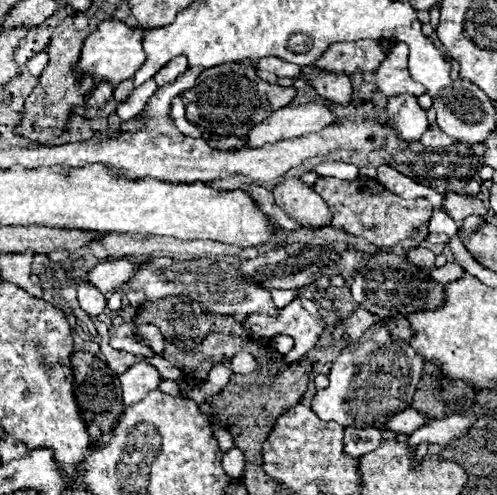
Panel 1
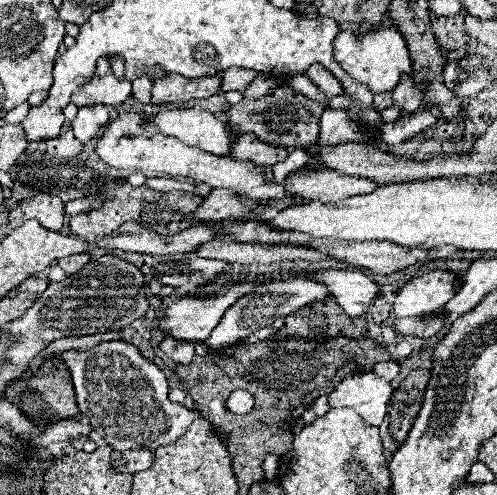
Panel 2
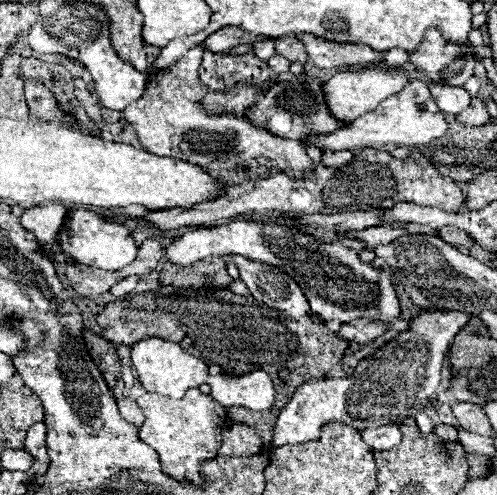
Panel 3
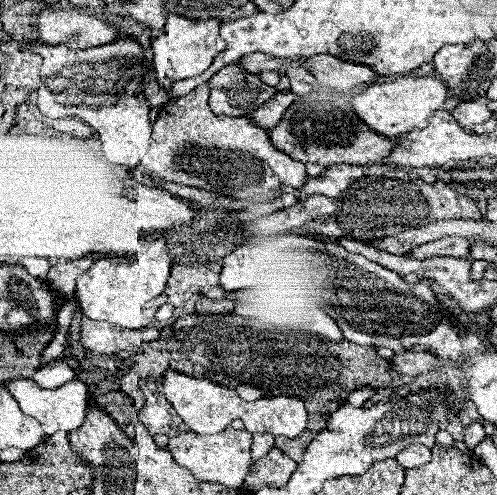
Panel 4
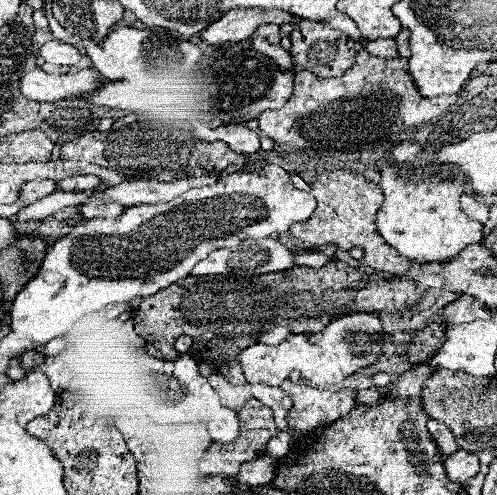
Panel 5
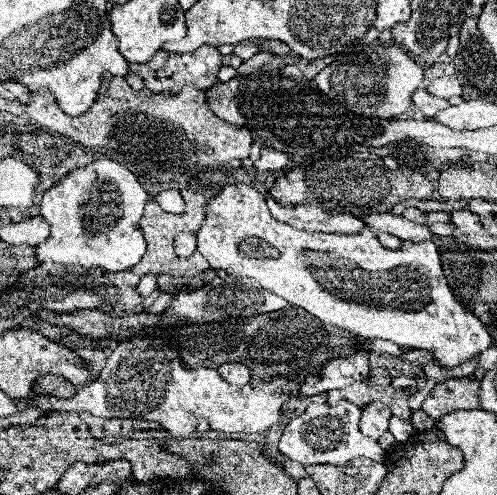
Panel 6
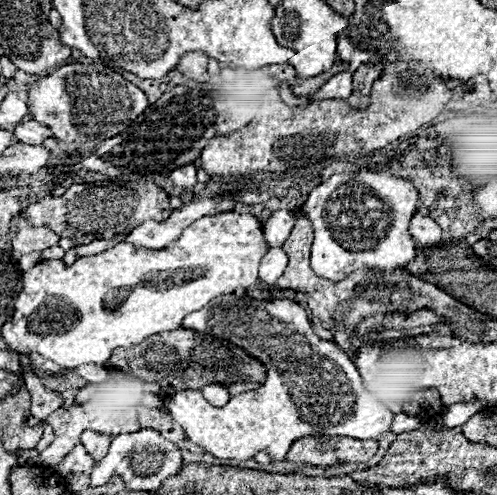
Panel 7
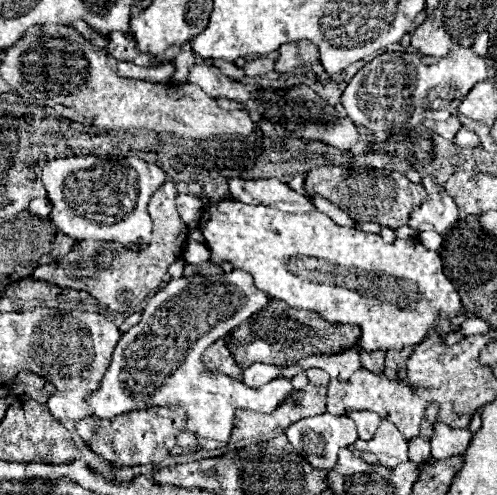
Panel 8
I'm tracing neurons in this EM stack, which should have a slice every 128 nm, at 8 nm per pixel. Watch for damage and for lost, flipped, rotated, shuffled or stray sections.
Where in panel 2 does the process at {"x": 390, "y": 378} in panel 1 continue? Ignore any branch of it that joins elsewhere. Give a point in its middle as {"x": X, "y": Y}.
{"x": 125, "y": 399}

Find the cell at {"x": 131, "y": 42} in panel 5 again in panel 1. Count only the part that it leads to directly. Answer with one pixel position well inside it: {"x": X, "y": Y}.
{"x": 297, "y": 120}

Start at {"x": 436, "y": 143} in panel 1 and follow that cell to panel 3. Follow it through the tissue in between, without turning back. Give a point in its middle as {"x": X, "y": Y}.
{"x": 476, "y": 115}

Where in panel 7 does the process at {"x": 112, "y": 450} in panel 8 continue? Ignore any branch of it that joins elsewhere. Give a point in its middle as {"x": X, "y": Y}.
{"x": 324, "y": 451}

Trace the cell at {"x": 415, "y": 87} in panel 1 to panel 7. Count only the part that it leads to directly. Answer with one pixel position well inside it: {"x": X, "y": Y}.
{"x": 16, "y": 4}

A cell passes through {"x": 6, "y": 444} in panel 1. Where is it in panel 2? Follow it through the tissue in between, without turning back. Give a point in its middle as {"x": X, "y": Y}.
{"x": 479, "y": 473}

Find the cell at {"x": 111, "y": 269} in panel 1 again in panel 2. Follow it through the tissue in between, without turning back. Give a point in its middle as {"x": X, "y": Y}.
{"x": 353, "y": 291}

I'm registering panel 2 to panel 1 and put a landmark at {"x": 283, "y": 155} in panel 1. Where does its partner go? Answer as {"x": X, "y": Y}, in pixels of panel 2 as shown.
{"x": 217, "y": 169}

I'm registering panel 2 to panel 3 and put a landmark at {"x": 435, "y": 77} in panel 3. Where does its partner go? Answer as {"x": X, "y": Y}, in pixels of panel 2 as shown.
{"x": 102, "y": 100}

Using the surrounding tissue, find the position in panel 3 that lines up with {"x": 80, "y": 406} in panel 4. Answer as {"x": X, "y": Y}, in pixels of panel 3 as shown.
{"x": 50, "y": 347}

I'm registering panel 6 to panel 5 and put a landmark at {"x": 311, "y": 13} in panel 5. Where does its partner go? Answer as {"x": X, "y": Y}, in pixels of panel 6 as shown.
{"x": 201, "y": 40}

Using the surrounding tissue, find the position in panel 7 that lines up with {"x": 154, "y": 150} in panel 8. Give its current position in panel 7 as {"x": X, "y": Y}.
{"x": 311, "y": 168}

